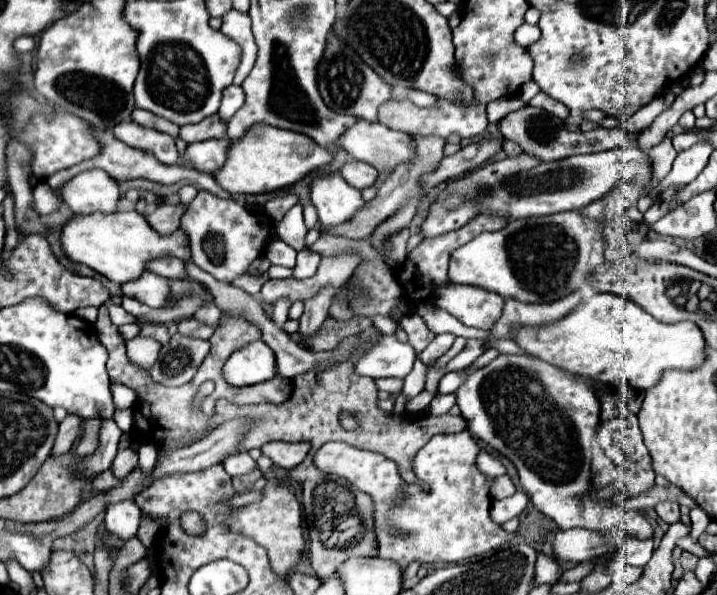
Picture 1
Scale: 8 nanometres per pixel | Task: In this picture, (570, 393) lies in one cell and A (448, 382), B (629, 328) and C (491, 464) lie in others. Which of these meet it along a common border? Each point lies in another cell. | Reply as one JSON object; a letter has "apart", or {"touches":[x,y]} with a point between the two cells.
{"A":{"touches":[463,382]},"B":{"touches":[553,364]},"C":{"touches":[493,451]}}

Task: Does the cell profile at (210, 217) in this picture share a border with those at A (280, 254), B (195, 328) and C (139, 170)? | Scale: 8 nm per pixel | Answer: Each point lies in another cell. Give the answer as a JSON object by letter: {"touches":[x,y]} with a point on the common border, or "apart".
{"A":{"touches":[267,245]},"B":"apart","C":{"touches":[214,194]}}

